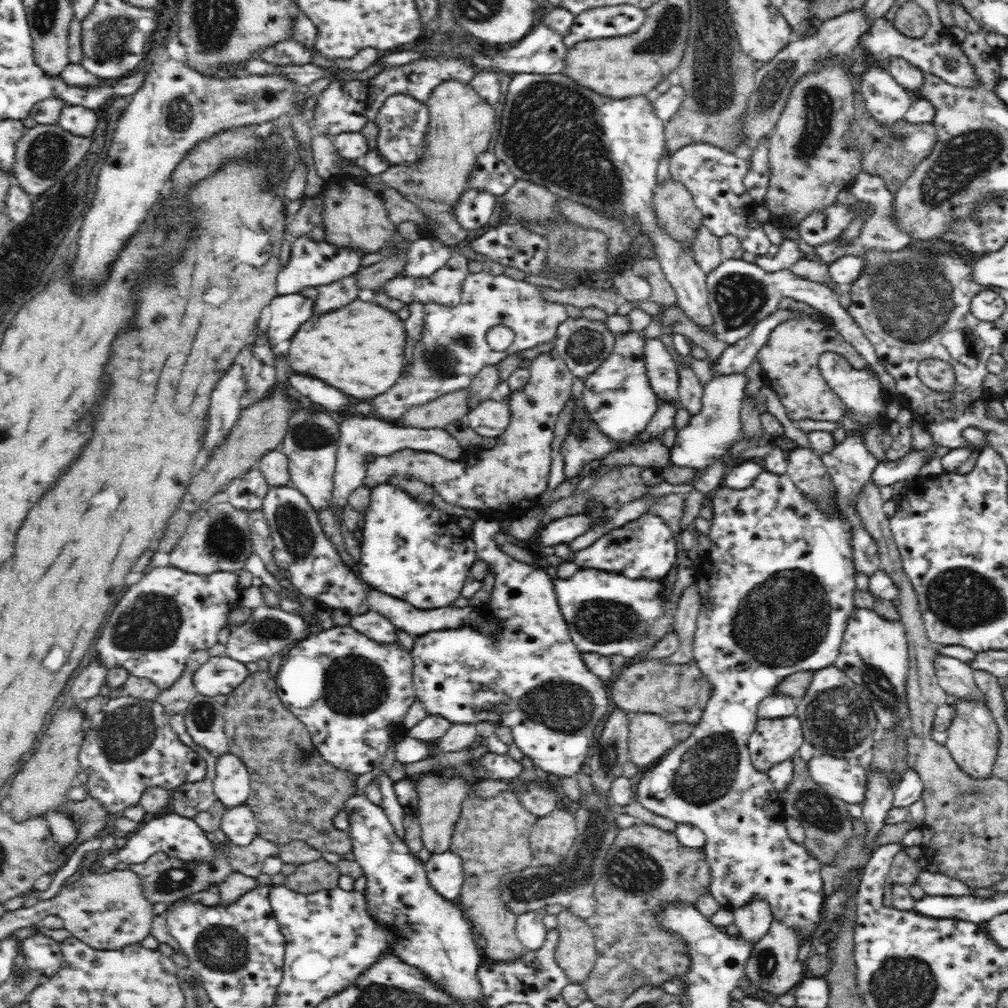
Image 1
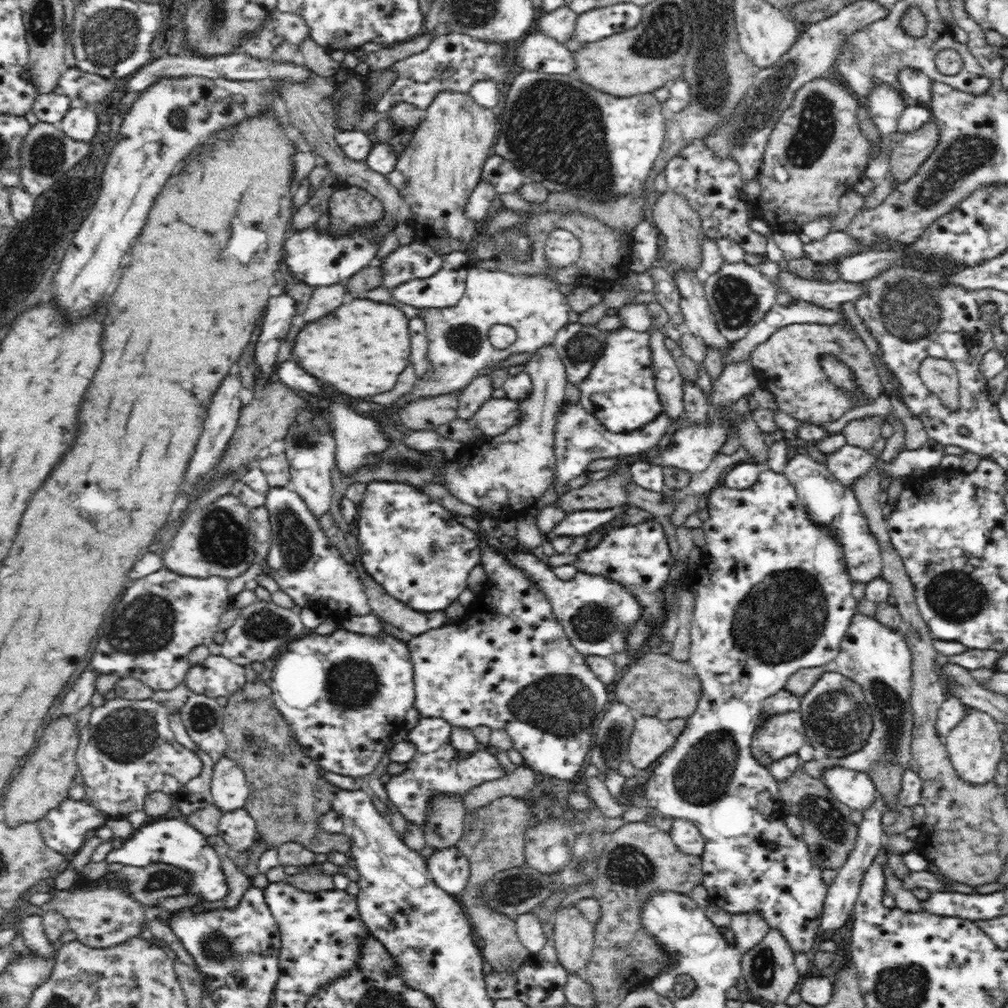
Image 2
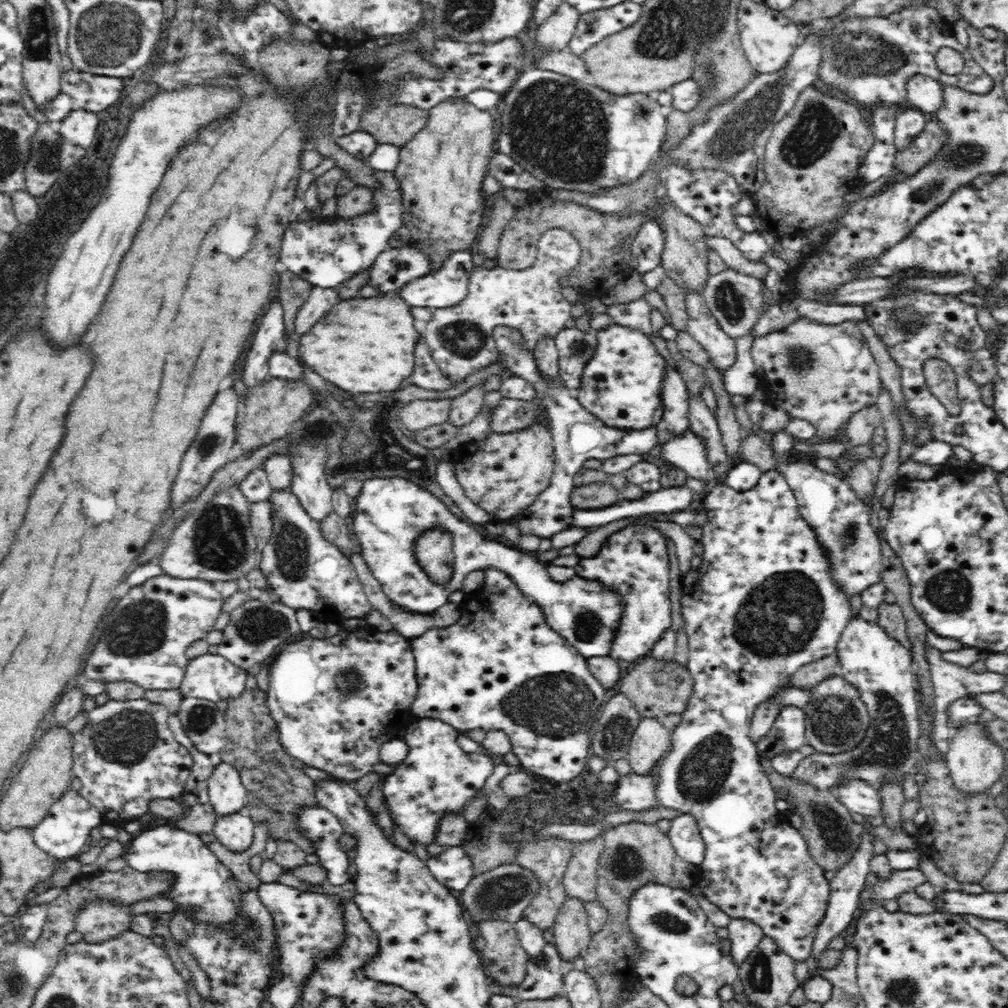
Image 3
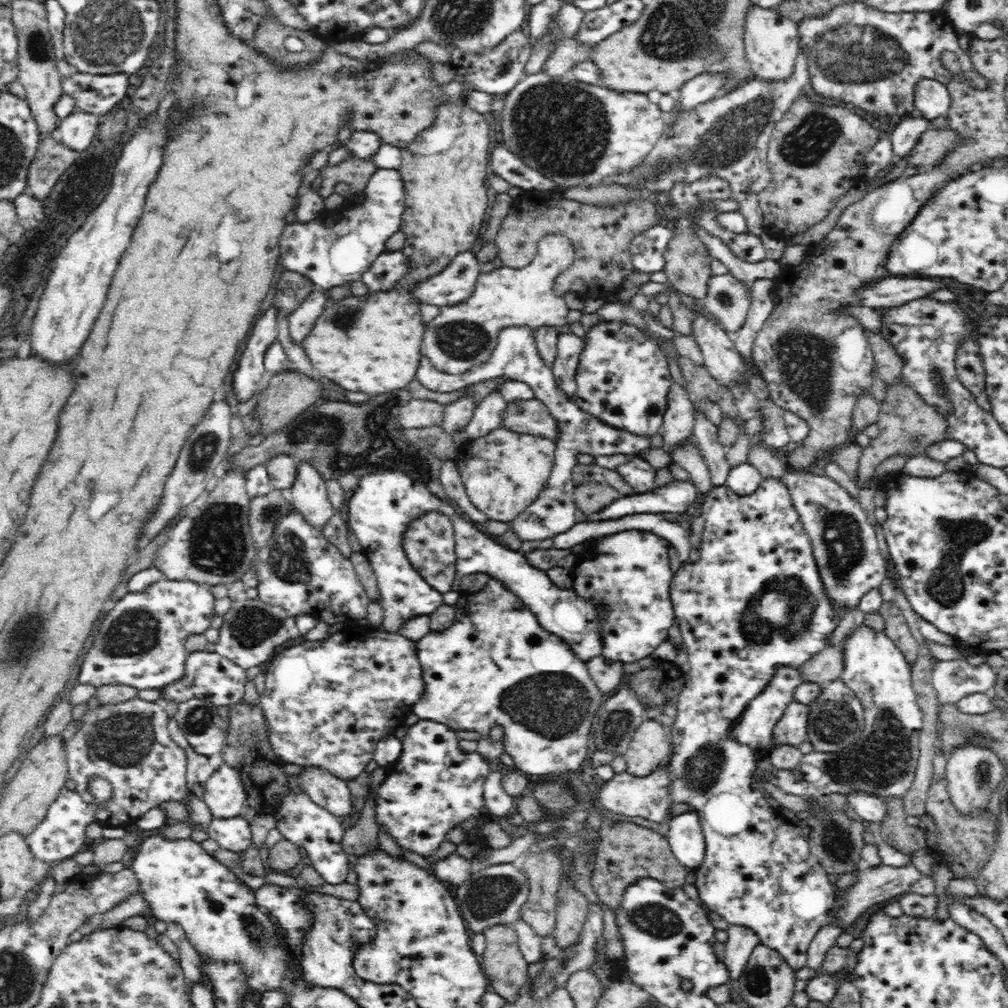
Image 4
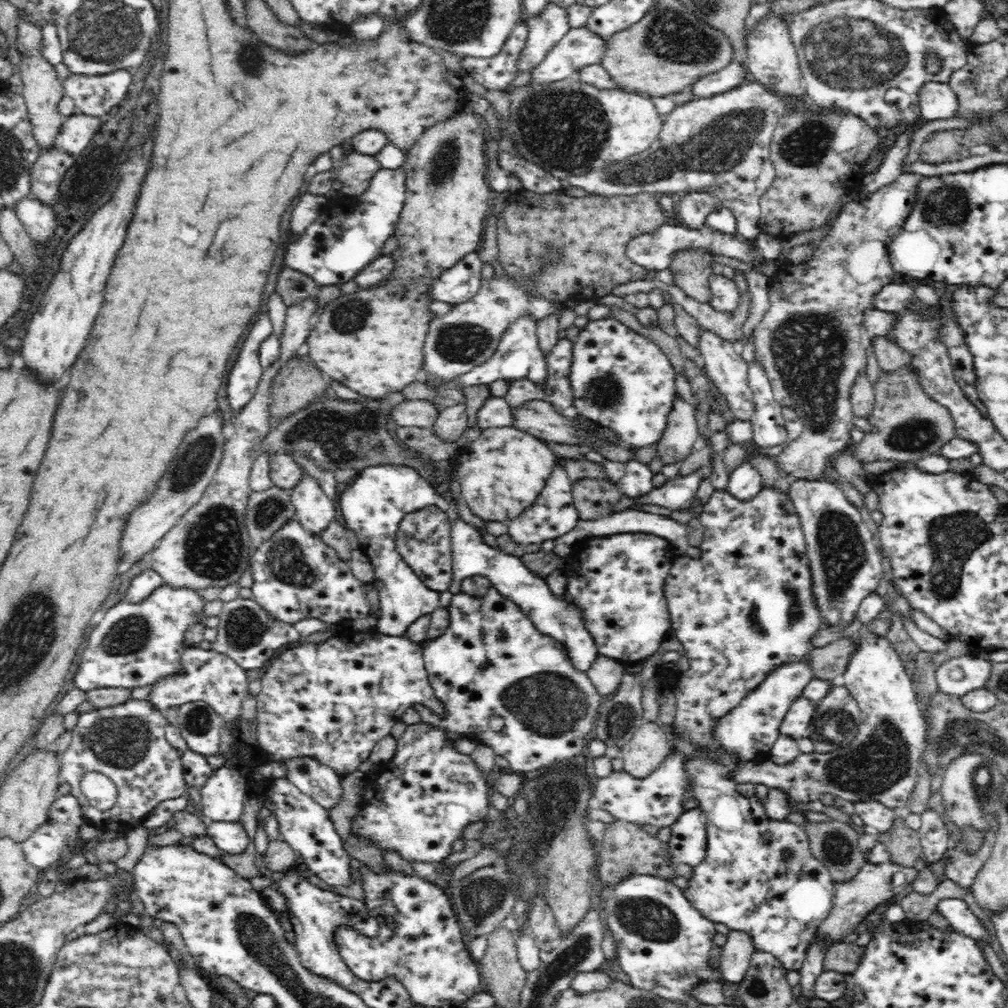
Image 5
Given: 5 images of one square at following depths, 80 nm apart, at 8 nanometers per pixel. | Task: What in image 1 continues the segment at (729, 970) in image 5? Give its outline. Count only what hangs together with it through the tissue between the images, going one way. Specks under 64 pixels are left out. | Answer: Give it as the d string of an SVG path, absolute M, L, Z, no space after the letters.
M760 899L732 911L733 923L739 932L738 936L742 937L744 941L750 941L752 946L769 931L773 921L768 901L760 901Z

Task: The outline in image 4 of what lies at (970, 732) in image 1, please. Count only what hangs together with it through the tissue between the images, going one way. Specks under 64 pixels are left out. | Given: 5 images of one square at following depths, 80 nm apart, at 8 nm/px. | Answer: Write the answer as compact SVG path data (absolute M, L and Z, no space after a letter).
M971 742L962 744L952 751L947 758L945 769L945 782L947 782L947 791L951 801L955 803L956 809L965 815L988 807L992 794L998 790L1006 776L1006 768L995 751Z

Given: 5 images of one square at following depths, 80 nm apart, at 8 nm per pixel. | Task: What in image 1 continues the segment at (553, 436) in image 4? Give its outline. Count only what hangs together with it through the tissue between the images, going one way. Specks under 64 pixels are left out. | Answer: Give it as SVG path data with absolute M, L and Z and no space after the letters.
M488 399L473 408L464 420L480 435L497 438L508 428L511 406L505 401Z

